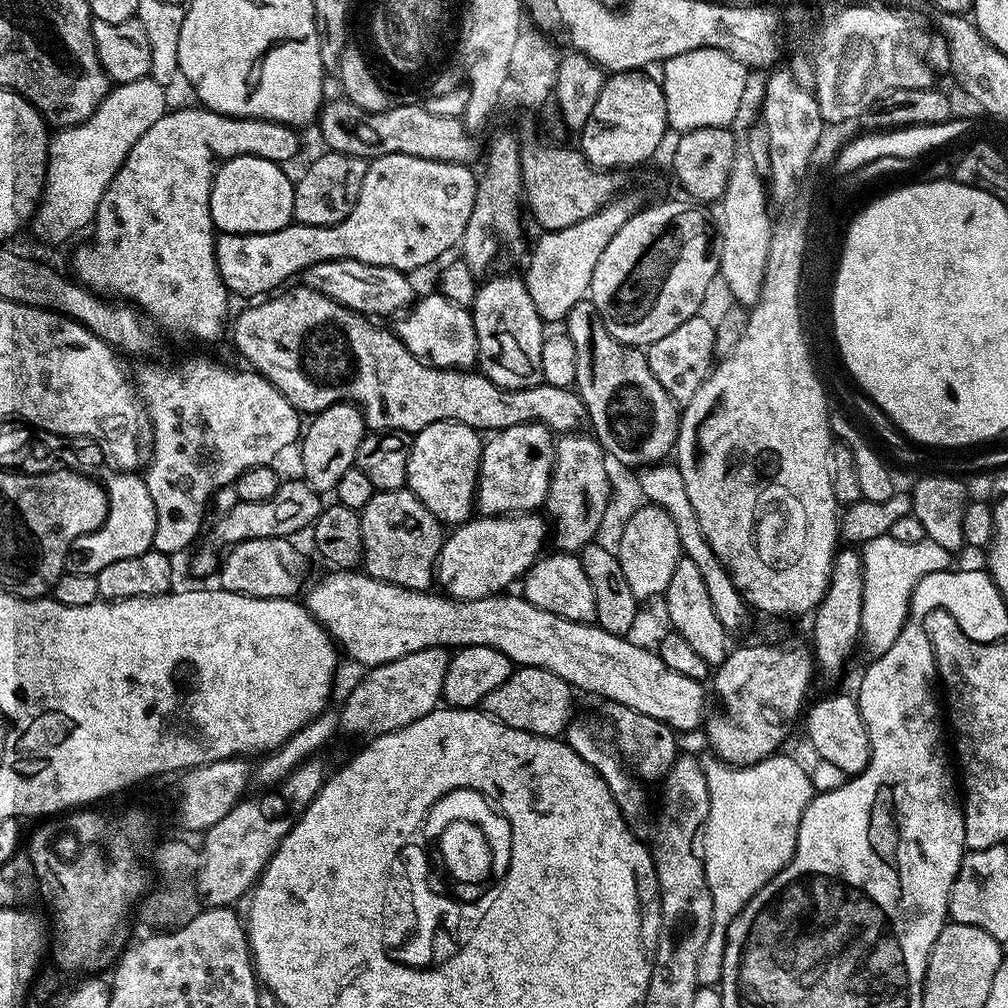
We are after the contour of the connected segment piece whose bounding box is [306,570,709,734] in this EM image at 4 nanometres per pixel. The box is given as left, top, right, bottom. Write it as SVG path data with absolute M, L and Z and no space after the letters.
M328 570L324 580L320 580L312 589L309 587L308 600L306 599L306 607L309 614L318 621L322 627L328 631L337 645L353 660L356 664L364 664L365 669L377 668L380 664L386 662L394 662L398 658L402 658L406 654L414 654L414 650L426 650L427 648L447 648L449 650L459 650L461 648L469 648L470 646L490 646L494 650L498 650L502 654L506 654L506 658L512 660L513 665L523 666L525 668L545 668L554 674L558 674L558 678L562 678L566 683L571 684L573 689L584 692L593 692L596 696L605 696L605 701L621 704L622 706L630 706L630 710L638 710L638 714L646 714L650 718L658 718L663 724L669 724L671 728L675 728L677 733L692 732L696 727L703 725L706 720L708 708L708 696L704 693L705 685L701 681L694 678L685 678L682 674L677 674L674 670L670 670L670 666L666 666L666 662L662 662L659 651L648 648L643 648L640 644L635 644L632 638L628 636L615 636L606 630L602 630L595 623L579 624L573 620L562 618L558 614L550 614L550 610L538 610L538 606L531 604L529 600L524 599L523 595L508 596L512 594L497 594L487 596L486 598L478 598L477 600L453 600L447 594L439 594L440 596L431 596L431 591L425 590L410 590L403 588L397 584L390 582L382 582L378 578L369 576L360 570Z

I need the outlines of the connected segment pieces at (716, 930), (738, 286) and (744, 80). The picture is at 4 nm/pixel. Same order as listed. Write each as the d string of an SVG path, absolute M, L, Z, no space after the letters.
M708 754L702 763L710 790L708 821L702 829L702 859L710 898L714 898L714 918L710 938L706 938L698 958L698 985L716 986L722 978L730 922L791 862L798 826L814 789L809 769L783 754L743 766L727 764Z
M744 150L737 151L734 166L730 170L730 182L726 182L724 197L720 201L724 228L720 230L719 275L741 307L751 308L760 301L761 284L765 278L766 262L769 260L770 242L774 220L768 212L770 192L762 164Z
M699 48L663 61L662 87L666 98L668 127L673 133L689 132L702 126L727 128L735 125L740 99L748 84L749 69L717 48Z

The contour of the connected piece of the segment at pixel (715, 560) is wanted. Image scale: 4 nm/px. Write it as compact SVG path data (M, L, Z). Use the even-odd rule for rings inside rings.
M661 462L655 466L644 466L638 472L642 492L645 501L657 504L670 518L674 518L674 526L678 529L681 553L687 559L698 566L702 574L702 582L706 582L706 591L710 593L710 603L714 606L714 614L718 614L718 622L728 633L736 634L748 624L749 605L746 603L740 591L736 589L736 583L730 578L730 574L722 566L718 554L710 550L710 542L706 542L706 534L702 534L702 526L698 523L698 514L690 497L686 495L686 482L682 479L682 470L674 462Z

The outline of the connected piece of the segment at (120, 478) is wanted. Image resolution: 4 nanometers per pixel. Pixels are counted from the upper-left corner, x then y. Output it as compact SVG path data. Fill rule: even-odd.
M116 470L113 473L113 476L106 480L108 513L104 524L90 534L74 538L64 559L65 572L90 574L95 577L104 567L110 566L110 562L118 562L121 558L134 558L152 548L156 525L154 498L150 498L150 490L143 475L132 470Z

